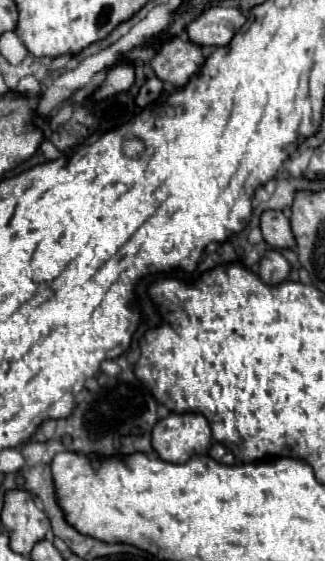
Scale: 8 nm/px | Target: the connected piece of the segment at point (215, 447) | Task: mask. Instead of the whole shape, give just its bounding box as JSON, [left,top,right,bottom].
[210,442,234,464]

